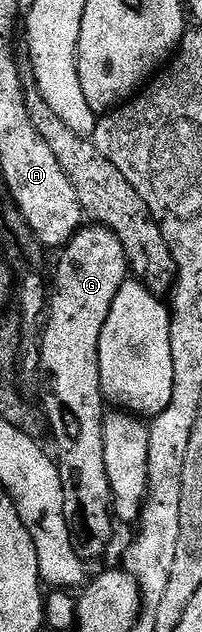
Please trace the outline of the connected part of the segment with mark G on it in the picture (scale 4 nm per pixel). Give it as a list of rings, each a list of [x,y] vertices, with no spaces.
[[[97,224],[83,225],[82,229],[65,246],[61,247],[59,254],[62,255],[58,258],[58,275],[54,278],[54,286],[52,282],[52,293],[49,295],[48,309],[44,315],[46,331],[42,334],[42,346],[40,345],[40,366],[43,371],[46,369],[50,373],[50,386],[54,389],[50,394],[50,422],[54,425],[54,442],[58,445],[56,461],[60,472],[60,480],[62,481],[62,491],[64,492],[64,516],[70,529],[70,539],[74,545],[74,551],[83,560],[91,560],[90,558],[100,557],[109,548],[110,541],[114,538],[114,526],[116,527],[116,519],[112,513],[108,470],[104,468],[104,428],[102,427],[102,419],[106,417],[108,410],[104,405],[102,385],[100,384],[100,332],[104,328],[104,320],[108,320],[108,312],[112,312],[112,300],[116,300],[116,292],[120,292],[122,285],[128,281],[130,264],[126,260],[124,244],[120,244],[120,240],[107,226]]]

